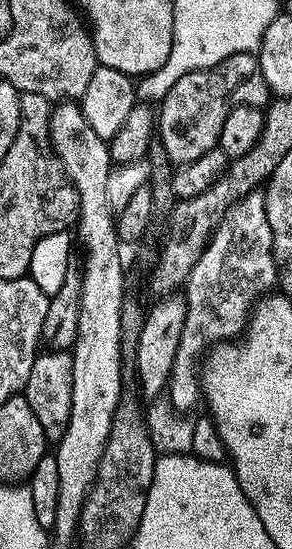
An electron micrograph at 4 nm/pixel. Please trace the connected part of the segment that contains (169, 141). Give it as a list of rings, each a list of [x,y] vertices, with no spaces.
[[[252,53],[235,54],[224,58],[219,66],[209,70],[193,70],[185,74],[183,80],[175,80],[167,92],[167,96],[159,103],[159,144],[167,152],[170,163],[180,164],[199,160],[203,152],[218,149],[217,141],[223,132],[223,120],[233,111],[235,106],[266,107],[271,101],[271,91],[261,71],[260,61]]]

